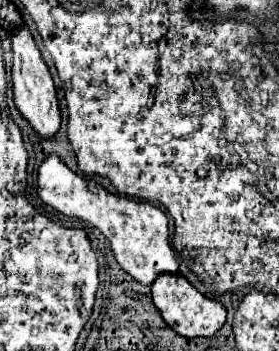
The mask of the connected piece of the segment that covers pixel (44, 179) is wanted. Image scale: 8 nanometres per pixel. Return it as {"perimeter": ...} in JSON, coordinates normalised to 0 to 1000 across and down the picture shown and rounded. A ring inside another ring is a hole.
{"perimeter":[[[172,442],[136,481],[136,561],[201,601],[315,630],[358,652],[394,687],[430,761],[509,812],[538,812],[573,778],[638,778],[638,749],[602,687],[602,624],[559,584],[401,556],[337,510],[265,493],[208,442]]]}

